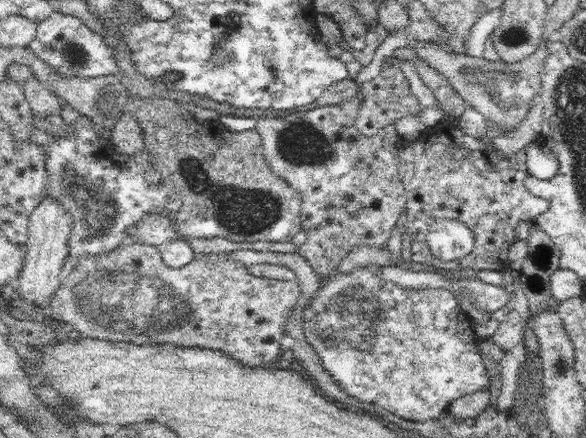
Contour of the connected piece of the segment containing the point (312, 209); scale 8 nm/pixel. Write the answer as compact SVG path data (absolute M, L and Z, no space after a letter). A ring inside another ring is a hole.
M359 89L357 96L353 100L347 100L347 102L341 102L341 104L331 104L321 107L316 107L308 111L292 112L288 111L284 113L284 116L278 118L257 118L256 131L261 137L261 143L263 143L263 155L265 155L265 161L273 168L280 178L283 178L289 186L293 187L301 194L302 208L301 208L301 222L303 230L307 232L308 238L305 244L300 246L297 253L299 253L313 269L313 272L321 281L330 278L330 273L336 271L340 262L344 259L344 256L350 251L354 251L360 248L385 248L389 238L392 235L393 230L397 227L397 219L400 214L407 210L407 194L405 187L398 176L399 165L399 142L401 138L394 134L396 126L389 125L382 128L375 136L366 137L362 135L355 127L354 122L360 104L363 102L363 94Z

